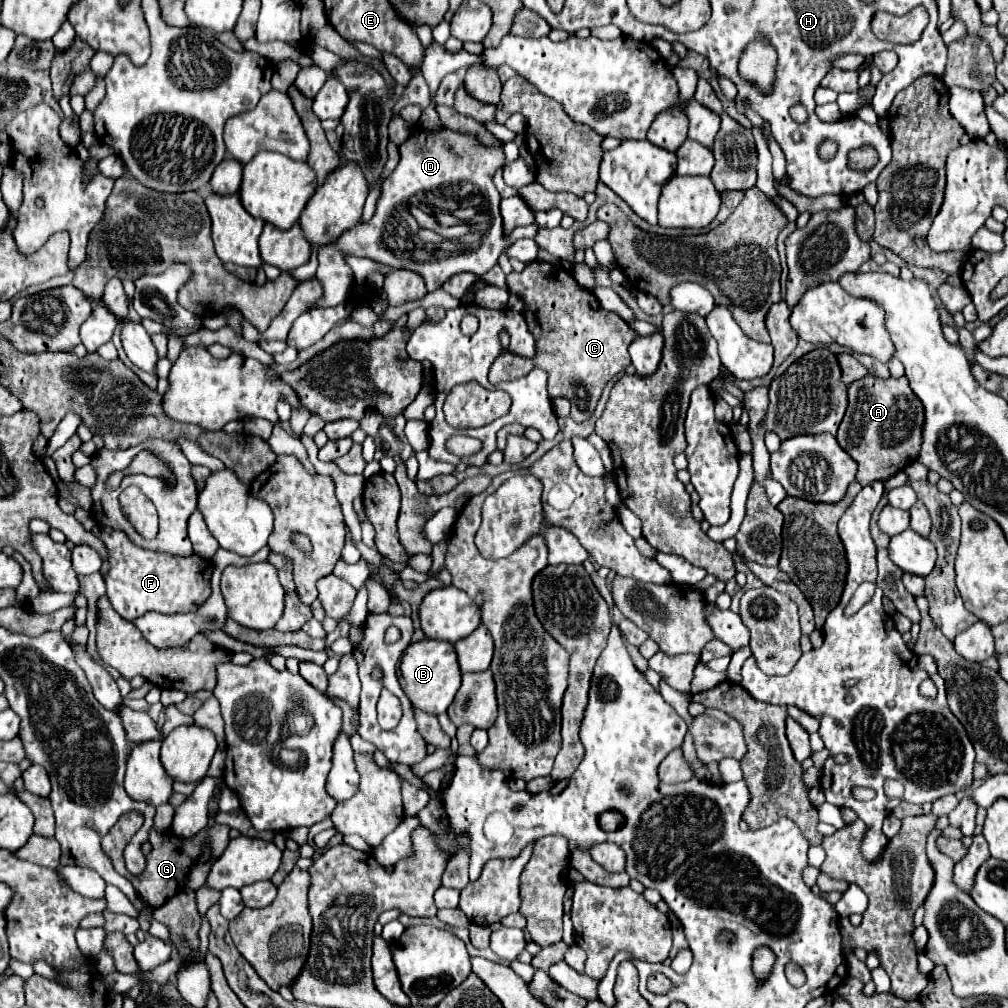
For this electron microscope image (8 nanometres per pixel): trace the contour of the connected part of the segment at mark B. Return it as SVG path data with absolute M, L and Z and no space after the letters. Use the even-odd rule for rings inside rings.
M430 638L410 644L400 660L400 686L404 688L414 708L432 716L446 712L460 688L460 668L454 646L450 642Z

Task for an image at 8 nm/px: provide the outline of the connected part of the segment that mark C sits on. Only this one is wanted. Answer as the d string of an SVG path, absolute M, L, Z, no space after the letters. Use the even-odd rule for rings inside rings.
M534 260L524 272L506 276L510 292L518 294L524 304L524 318L536 338L538 368L548 372L548 394L564 396L572 402L572 420L586 422L600 400L608 380L630 364L628 344L634 340L630 326L614 312L604 312L596 296L588 290L578 290L572 274L560 264Z

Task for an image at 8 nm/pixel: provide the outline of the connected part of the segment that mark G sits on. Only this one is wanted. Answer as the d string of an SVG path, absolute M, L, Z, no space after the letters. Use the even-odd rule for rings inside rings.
M214 824L214 826L206 826L200 834L192 836L192 838L180 838L176 836L172 830L168 832L158 832L154 826L149 832L149 842L152 845L152 852L148 854L146 858L146 870L140 874L140 876L132 876L126 866L124 866L124 858L122 858L122 848L106 848L108 846L108 836L104 836L104 842L102 842L102 850L112 858L112 864L114 864L114 870L122 876L126 876L132 886L136 888L136 892L140 894L142 902L150 908L160 908L162 904L166 904L172 896L176 896L178 892L184 890L186 886L186 880L188 880L188 874L190 874L190 868L198 862L198 858L202 856L202 850L204 846L210 846L210 852L220 856L230 840L228 836L230 828L224 826L224 824Z

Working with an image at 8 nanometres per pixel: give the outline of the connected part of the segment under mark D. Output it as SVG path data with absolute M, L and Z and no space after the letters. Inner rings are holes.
M422 130L422 132L414 132L408 138L408 142L400 145L399 153L400 160L396 170L384 180L382 194L376 202L376 212L370 218L370 222L360 222L360 224L356 224L356 228L348 228L348 232L344 232L344 236L340 236L340 240L336 240L334 246L330 246L330 248L324 246L319 249L316 278L320 280L320 284L318 284L316 278L300 282L296 292L290 296L284 310L280 312L280 316L276 316L270 322L266 332L257 332L249 322L244 320L242 322L242 335L247 341L258 343L260 340L286 340L292 322L302 312L306 312L314 300L316 300L316 304L312 304L312 308L320 308L320 306L328 308L328 306L338 306L338 304L346 302L348 294L350 294L350 288L352 288L352 278L350 278L350 266L344 262L344 254L364 256L364 258L372 258L380 264L386 264L390 268L406 268L406 270L418 272L424 278L428 292L434 292L436 288L440 288L444 284L444 280L448 280L454 274L460 274L460 272L472 272L476 276L486 274L490 268L494 268L498 264L500 254L510 244L514 244L518 238L534 238L536 236L536 232L538 232L536 224L530 224L526 230L516 230L516 232L510 232L510 234L504 232L504 224L502 224L502 216L500 216L500 194L498 194L496 186L492 184L492 176L496 172L496 168L504 164L502 148L478 146L478 142L472 136L458 134L458 132L452 132L452 130L442 130L440 134L430 134L430 132ZM410 202L420 202L422 210L426 210L432 216L450 214L450 216L458 218L462 224L468 224L470 232L466 232L462 238L444 238L444 236L438 236L432 230L424 230L424 228L418 226L416 218L410 214Z

